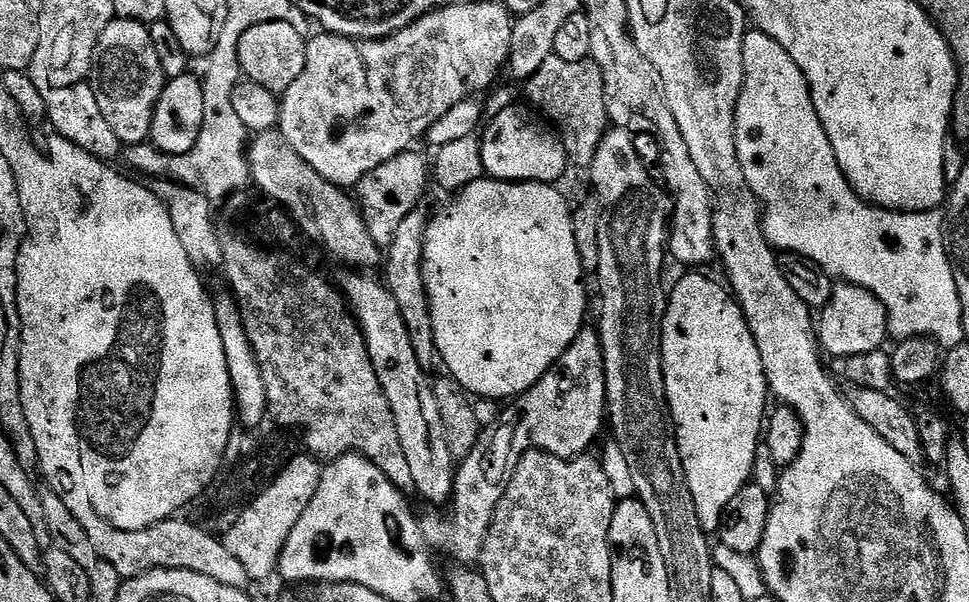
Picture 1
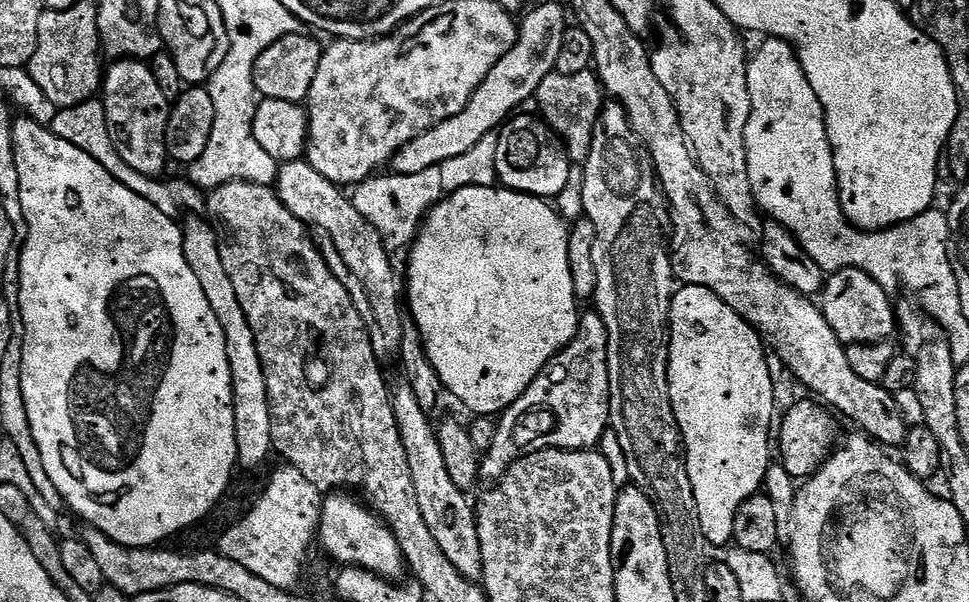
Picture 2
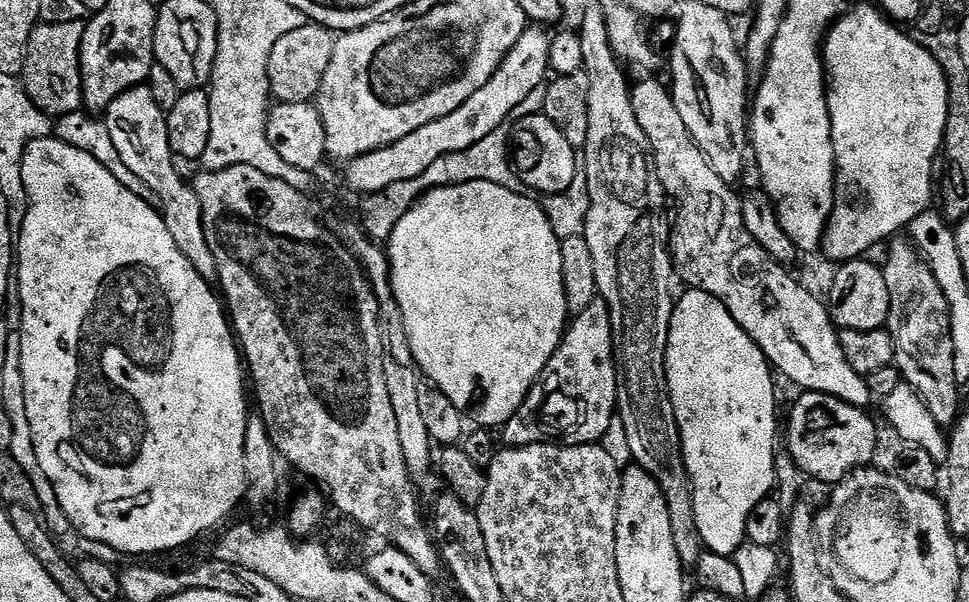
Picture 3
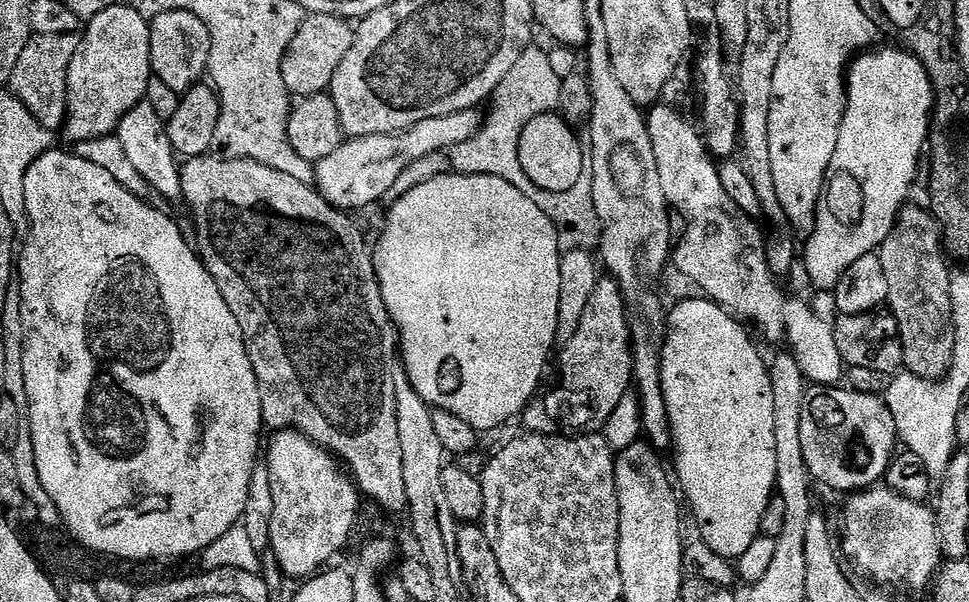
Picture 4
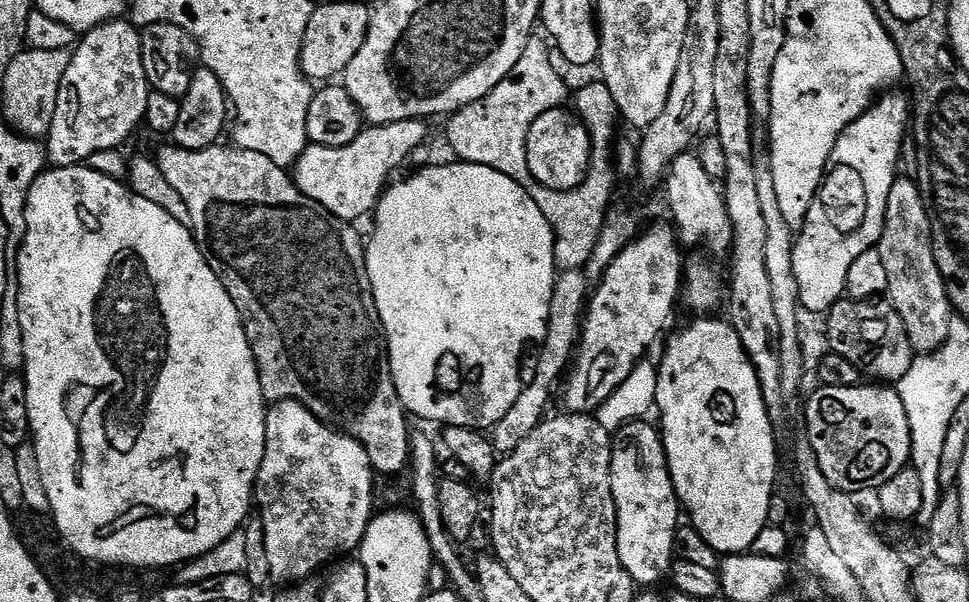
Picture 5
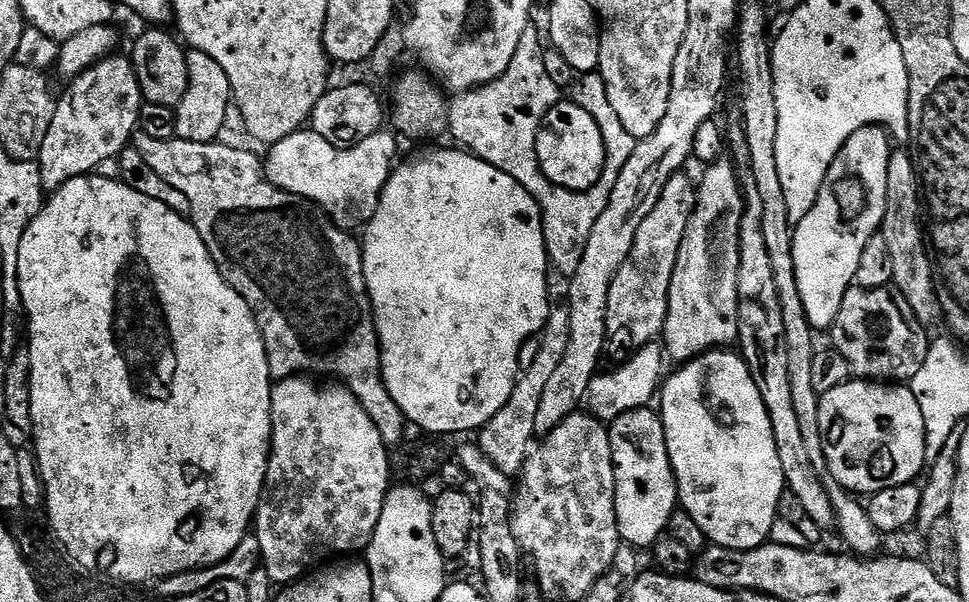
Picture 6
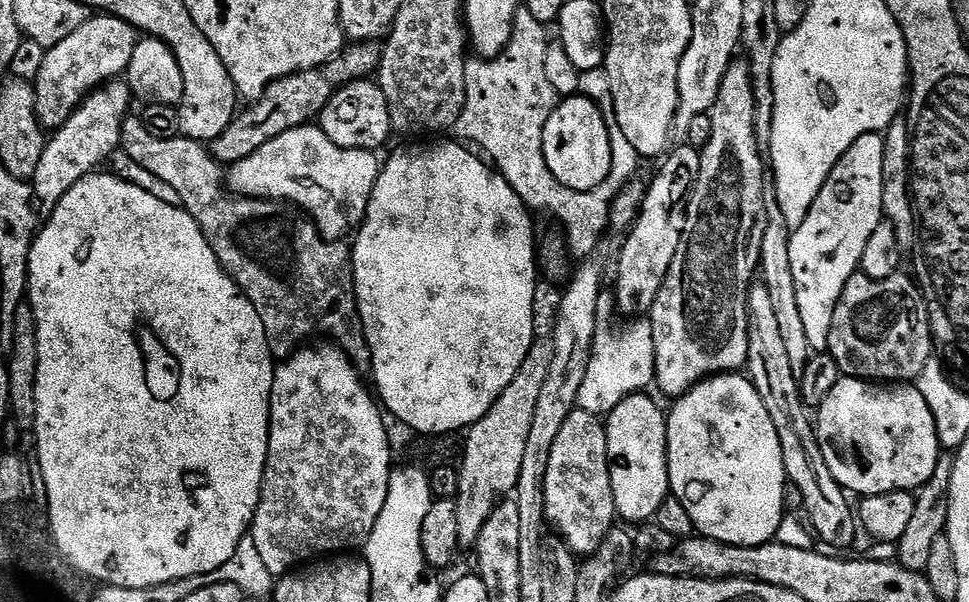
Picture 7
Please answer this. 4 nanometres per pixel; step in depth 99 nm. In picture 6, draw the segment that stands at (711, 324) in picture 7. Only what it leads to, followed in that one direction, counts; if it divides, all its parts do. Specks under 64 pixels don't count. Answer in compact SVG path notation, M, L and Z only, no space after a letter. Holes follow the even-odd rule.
M718 159L703 171L704 177L698 180L696 189L696 205L678 250L662 333L667 359L676 360L677 365L686 364L703 352L727 349L740 339L738 262L744 198L731 159Z

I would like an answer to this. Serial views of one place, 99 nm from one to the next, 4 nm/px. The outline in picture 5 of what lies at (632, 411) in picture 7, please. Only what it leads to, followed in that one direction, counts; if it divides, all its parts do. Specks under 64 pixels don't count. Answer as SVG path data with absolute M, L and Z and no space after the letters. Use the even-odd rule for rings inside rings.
M647 419L635 420L612 436L612 493L616 503L618 558L623 575L629 576L637 586L656 586L663 576L665 579L669 575L676 551L676 530L682 524L682 505L668 469L664 437L655 423L648 423Z

